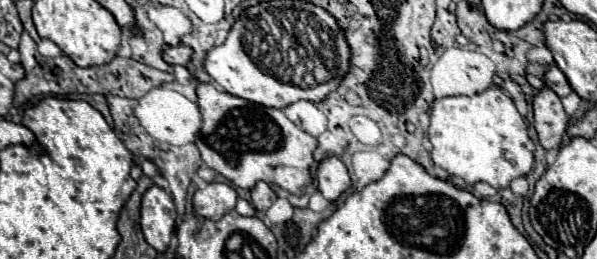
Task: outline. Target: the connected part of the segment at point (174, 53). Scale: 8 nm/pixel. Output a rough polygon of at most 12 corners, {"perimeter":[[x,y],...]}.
{"perimeter":[[168,47],[164,61],[170,65],[188,65],[192,47]]}

